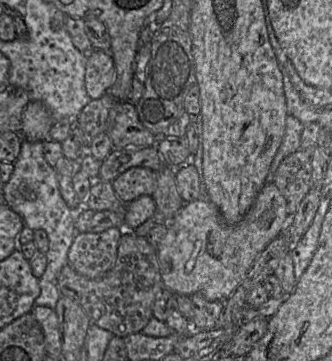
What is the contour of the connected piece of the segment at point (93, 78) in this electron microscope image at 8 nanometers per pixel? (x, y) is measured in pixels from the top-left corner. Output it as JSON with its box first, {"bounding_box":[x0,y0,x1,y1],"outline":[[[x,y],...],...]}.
{"bounding_box":[85,49,115,100],"outline":[[[93,49],[87,54],[85,87],[91,100],[97,100],[115,81],[115,65],[110,51]]]}

